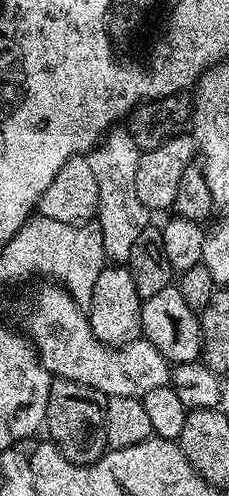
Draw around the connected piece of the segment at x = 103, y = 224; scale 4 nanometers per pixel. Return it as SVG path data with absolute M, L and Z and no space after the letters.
M118 126L110 130L104 143L91 151L87 157L98 185L100 208L96 224L103 236L104 255L114 262L128 260L130 249L138 240L139 233L149 226L152 220L151 211L148 211L141 203L135 191L135 173L138 172L138 160L141 153L128 130Z

